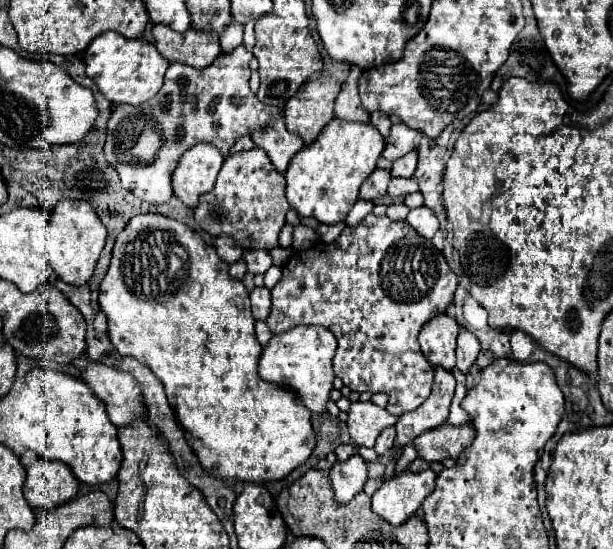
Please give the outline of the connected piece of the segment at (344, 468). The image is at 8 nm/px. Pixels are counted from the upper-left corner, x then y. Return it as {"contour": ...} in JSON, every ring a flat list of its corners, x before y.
{"contour":[[353,454,345,462,335,462,329,470,331,488,337,504,349,504,367,482,367,466,359,454]]}

